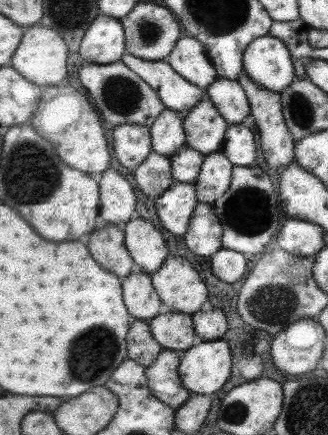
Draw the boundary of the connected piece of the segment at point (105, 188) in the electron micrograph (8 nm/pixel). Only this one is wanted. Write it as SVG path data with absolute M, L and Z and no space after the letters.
M107 168L98 181L99 217L111 224L122 225L135 215L134 191L130 181L118 175L112 168Z

